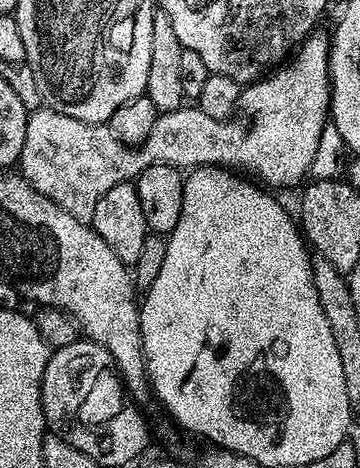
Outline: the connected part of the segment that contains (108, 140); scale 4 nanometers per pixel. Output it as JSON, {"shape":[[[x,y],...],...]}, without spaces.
{"shape":[[[316,30],[299,45],[286,66],[242,89],[241,112],[247,115],[247,120],[209,118],[209,114],[202,112],[198,106],[175,108],[171,112],[160,112],[157,122],[153,122],[153,130],[149,130],[149,138],[145,138],[141,145],[132,146],[113,138],[106,124],[86,124],[43,106],[27,117],[25,146],[21,146],[17,168],[23,179],[30,182],[38,192],[45,194],[45,198],[73,214],[73,218],[84,222],[93,218],[97,202],[101,202],[101,198],[109,194],[113,186],[138,180],[140,174],[154,164],[173,166],[180,170],[194,170],[204,166],[222,166],[228,170],[248,168],[252,172],[250,175],[260,176],[255,178],[264,185],[276,184],[283,188],[286,184],[297,183],[303,175],[306,177],[310,173],[313,154],[317,154],[317,142],[321,142],[330,111],[331,36]]]}

